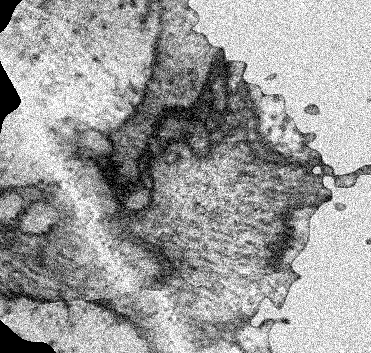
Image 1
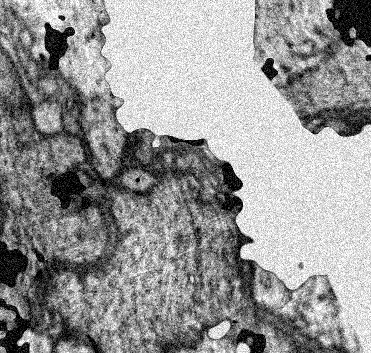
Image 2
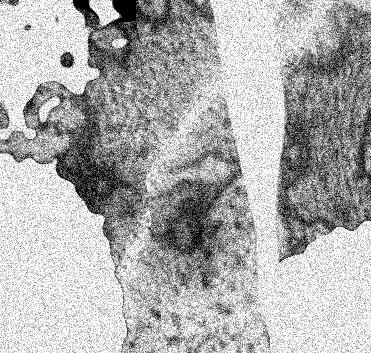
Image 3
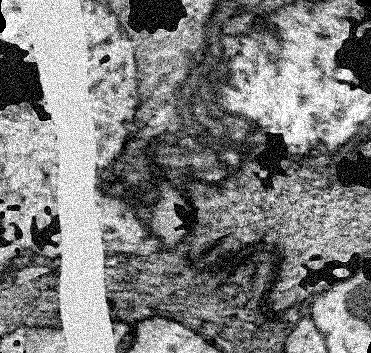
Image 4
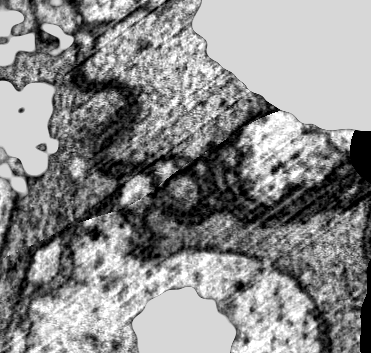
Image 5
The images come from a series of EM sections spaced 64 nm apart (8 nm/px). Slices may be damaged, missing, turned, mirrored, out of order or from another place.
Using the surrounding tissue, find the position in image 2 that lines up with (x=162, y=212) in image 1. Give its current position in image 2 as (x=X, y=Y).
(x=150, y=209)

